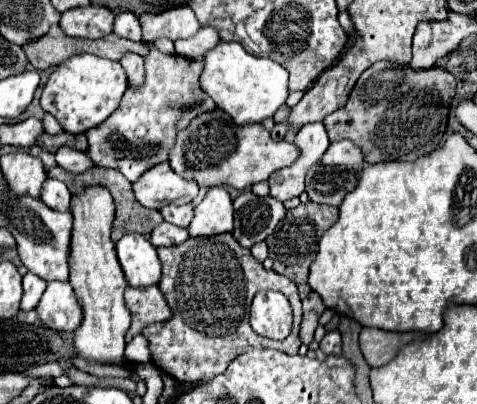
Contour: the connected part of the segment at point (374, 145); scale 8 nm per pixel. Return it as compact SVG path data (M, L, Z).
M376 62L356 82L348 104L332 112L324 126L332 142L348 138L360 146L368 164L388 160L412 162L440 146L454 96L456 78L442 68L416 72L410 64Z

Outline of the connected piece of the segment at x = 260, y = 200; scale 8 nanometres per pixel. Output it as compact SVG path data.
M250 190L234 200L234 230L232 236L242 248L252 248L270 236L276 224L284 218L286 208L272 196L256 196Z

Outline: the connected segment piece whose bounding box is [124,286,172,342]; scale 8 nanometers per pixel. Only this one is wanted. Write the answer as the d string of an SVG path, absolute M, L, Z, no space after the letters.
M128 286L124 292L124 300L132 312L132 326L126 334L126 342L130 342L136 334L140 334L148 324L166 322L172 316L172 310L158 286L144 288Z

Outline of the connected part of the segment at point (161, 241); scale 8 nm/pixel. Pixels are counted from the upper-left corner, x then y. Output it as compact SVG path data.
M162 222L160 226L156 226L156 230L152 230L152 238L150 242L160 248L160 246L176 246L182 244L188 238L188 230L178 228L170 222Z

